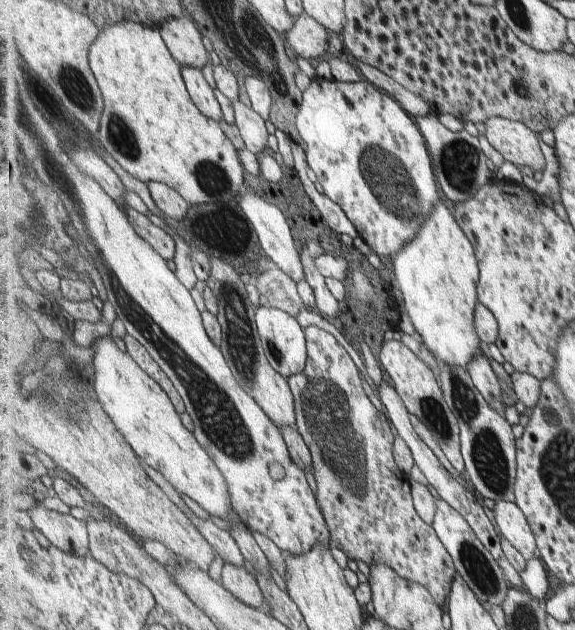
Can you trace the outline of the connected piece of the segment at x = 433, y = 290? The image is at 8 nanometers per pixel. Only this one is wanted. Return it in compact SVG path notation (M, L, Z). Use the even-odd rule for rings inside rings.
M443 201L437 203L437 209L433 209L433 213L429 215L429 221L425 221L425 225L421 227L421 233L417 233L417 237L409 241L409 245L405 245L405 249L401 249L401 253L397 253L392 260L398 288L404 298L405 313L412 319L425 347L433 354L437 362L443 361L469 371L467 367L471 359L477 353L483 353L483 355L486 353L483 351L486 344L481 341L475 327L475 307L480 302L480 262L471 238L464 229L461 229L456 216L449 211L449 207Z

